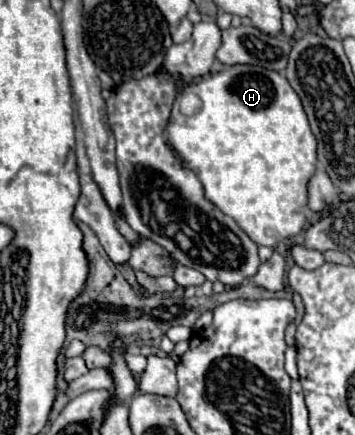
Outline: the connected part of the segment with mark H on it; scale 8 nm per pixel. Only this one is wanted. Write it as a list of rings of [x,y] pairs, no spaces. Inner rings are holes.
[[[231,65],[219,73],[207,75],[183,93],[195,93],[201,99],[201,109],[185,117],[175,101],[171,119],[167,123],[167,141],[179,155],[183,167],[189,167],[203,183],[205,197],[257,243],[275,247],[299,235],[305,227],[307,207],[307,181],[317,165],[317,141],[309,129],[299,95],[289,81],[277,71],[257,65]]]

